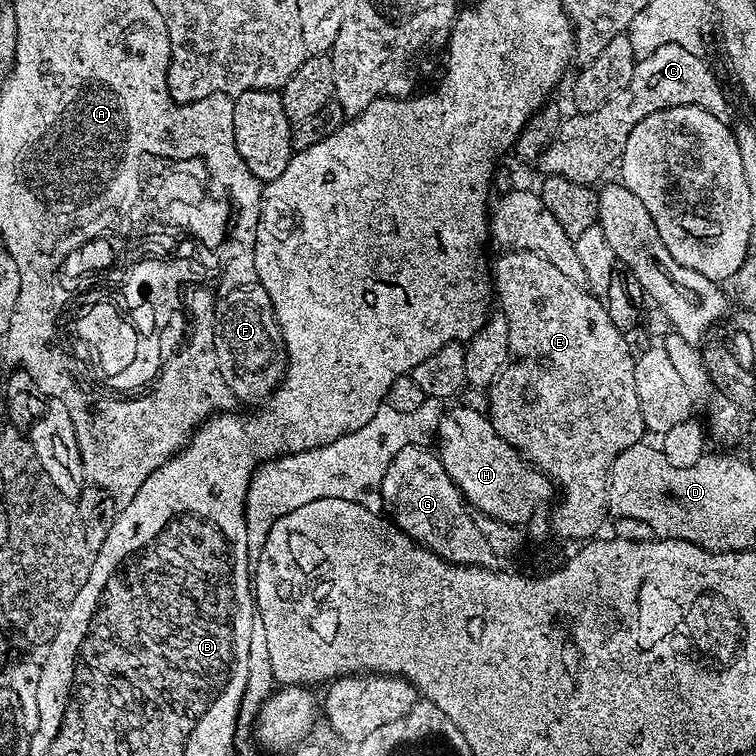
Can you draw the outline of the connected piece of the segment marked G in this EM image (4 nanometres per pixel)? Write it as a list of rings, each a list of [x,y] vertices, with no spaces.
[[[407,444],[386,470],[380,498],[385,505],[388,503],[396,527],[416,543],[429,548],[440,559],[449,564],[473,566],[492,566],[497,563],[498,557],[490,550],[490,542],[486,542],[477,517],[470,511],[460,495],[460,489],[431,447]]]

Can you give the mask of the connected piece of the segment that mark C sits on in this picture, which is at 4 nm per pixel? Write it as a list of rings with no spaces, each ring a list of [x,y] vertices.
[[[664,43],[650,54],[637,59],[630,82],[610,96],[592,112],[573,113],[559,123],[558,133],[541,153],[541,173],[560,176],[579,184],[593,185],[602,172],[619,157],[623,139],[642,118],[679,105],[698,105],[719,121],[731,121],[726,96],[711,68],[699,53],[686,50],[677,43]]]

